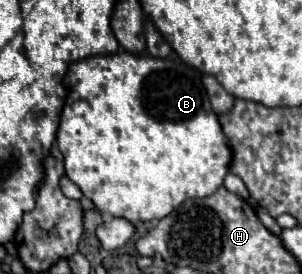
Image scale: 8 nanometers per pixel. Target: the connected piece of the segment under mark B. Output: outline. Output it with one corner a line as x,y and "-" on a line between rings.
118,52
80,60
68,72
64,86
70,92
60,118
58,146
64,154
68,178
100,212
130,222
160,220
184,200
204,198
222,186
232,150
202,86
202,74
196,68
176,58

